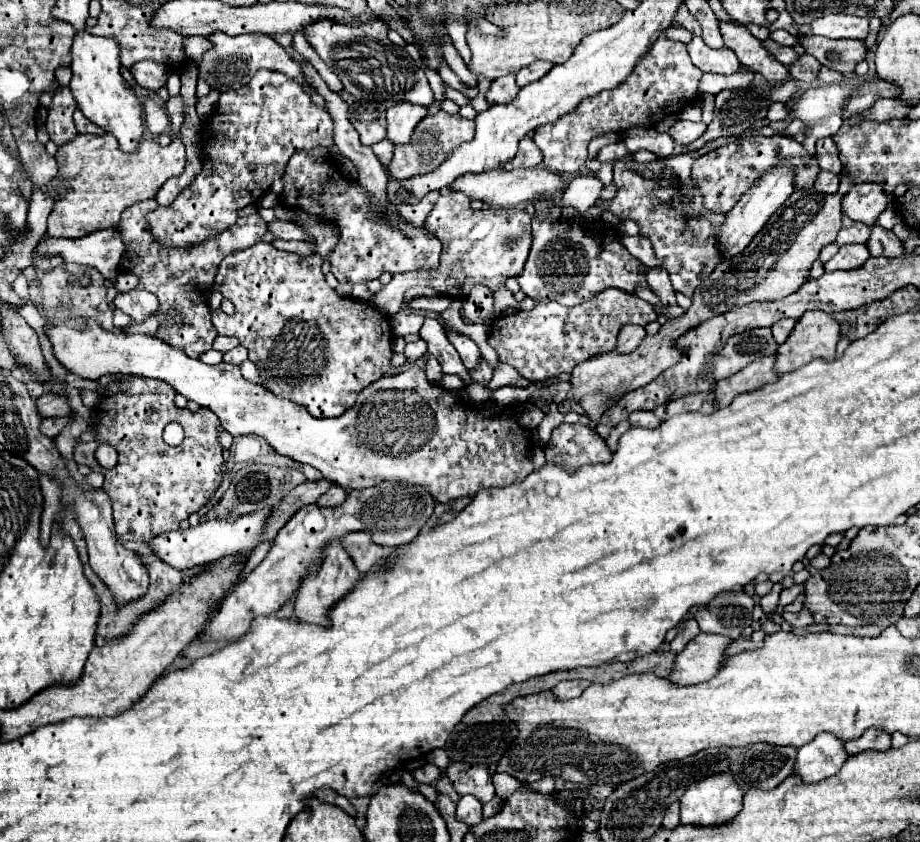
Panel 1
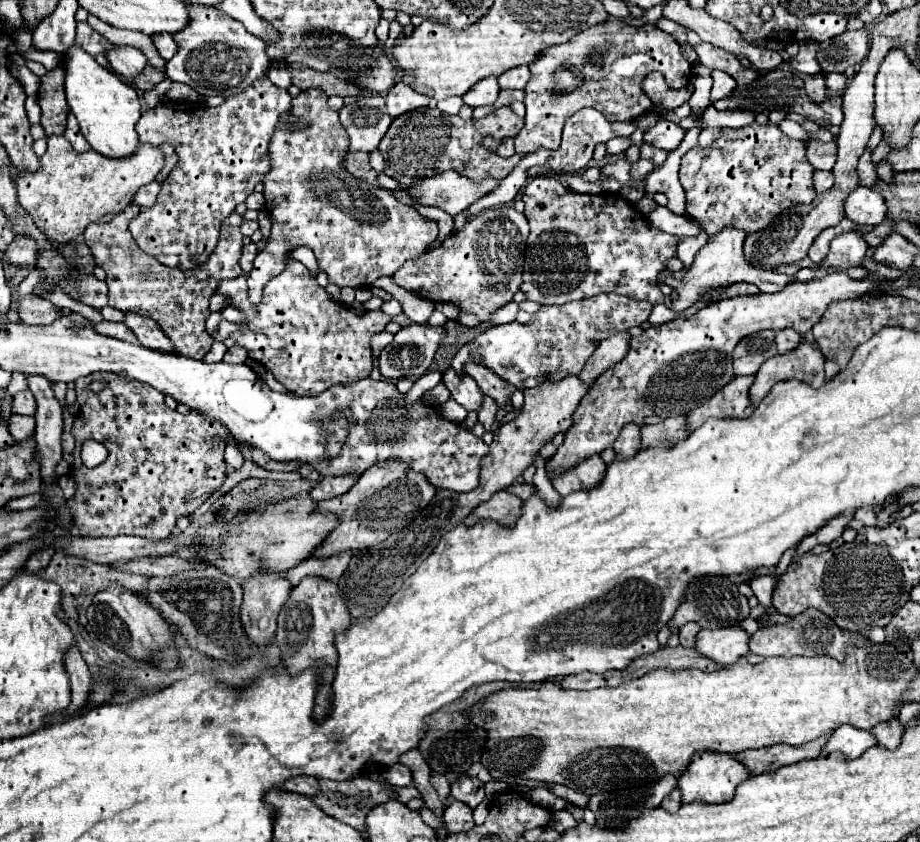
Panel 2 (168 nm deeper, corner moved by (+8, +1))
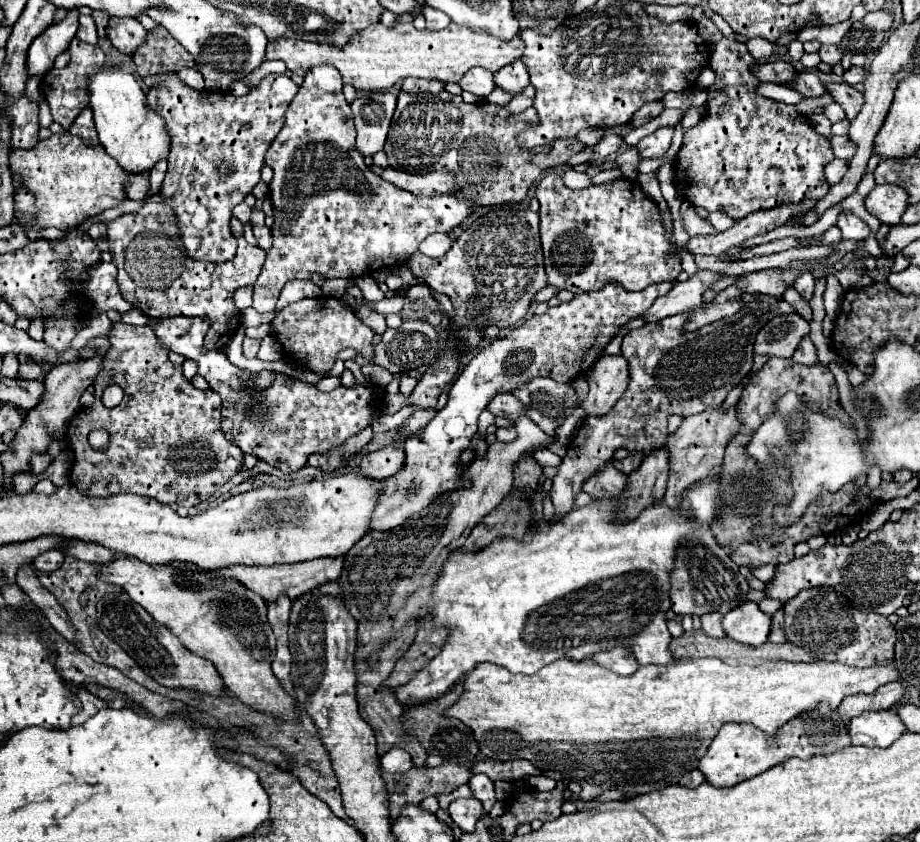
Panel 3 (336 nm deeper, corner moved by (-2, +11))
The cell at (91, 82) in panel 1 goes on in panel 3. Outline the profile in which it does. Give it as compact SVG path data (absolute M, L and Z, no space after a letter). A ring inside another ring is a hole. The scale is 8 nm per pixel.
M120 67L100 69L90 75L90 107L94 111L100 145L124 171L150 173L158 161L168 157L170 137L164 129L164 119L148 109L146 95L134 75L122 71Z

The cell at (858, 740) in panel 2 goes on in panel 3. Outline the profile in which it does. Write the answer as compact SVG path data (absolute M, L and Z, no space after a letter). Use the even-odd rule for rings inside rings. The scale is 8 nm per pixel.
M896 709L884 711L864 711L862 715L850 721L850 737L852 745L866 745L866 747L888 747L900 735L904 735L904 723L896 717Z

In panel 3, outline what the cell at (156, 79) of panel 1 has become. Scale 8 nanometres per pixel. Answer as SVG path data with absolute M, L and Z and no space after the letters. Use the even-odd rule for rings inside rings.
M110 17L106 31L112 45L126 55L132 55L146 41L146 29L134 17Z

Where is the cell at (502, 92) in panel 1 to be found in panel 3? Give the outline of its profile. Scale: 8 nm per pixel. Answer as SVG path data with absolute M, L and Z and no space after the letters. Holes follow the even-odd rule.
M482 67L470 69L468 73L464 73L464 77L458 83L462 87L462 91L474 93L478 97L488 97L490 91L494 89L494 75Z

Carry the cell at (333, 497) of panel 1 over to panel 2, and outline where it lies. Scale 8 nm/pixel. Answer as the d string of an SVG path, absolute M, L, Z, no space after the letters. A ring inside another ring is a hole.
M342 475L342 477L322 477L320 483L308 493L314 501L334 499L338 495L344 495L354 483L358 481L358 475Z

